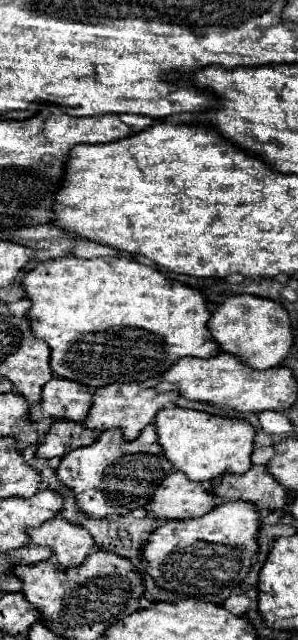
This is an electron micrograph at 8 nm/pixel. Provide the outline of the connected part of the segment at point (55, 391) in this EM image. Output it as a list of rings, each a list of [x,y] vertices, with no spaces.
[[[52,378],[42,390],[40,404],[30,406],[28,420],[42,422],[50,418],[80,422],[84,420],[84,412],[88,412],[88,404],[92,404],[92,394],[88,386],[64,378]]]

